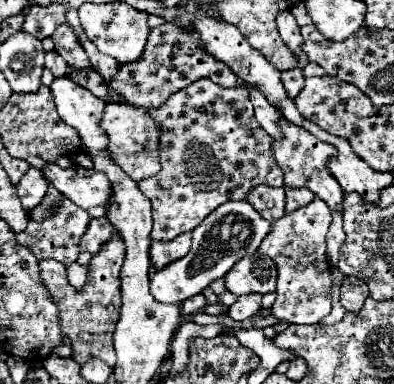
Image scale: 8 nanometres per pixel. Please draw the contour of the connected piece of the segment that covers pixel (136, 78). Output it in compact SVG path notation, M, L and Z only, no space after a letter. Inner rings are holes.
M165 22L149 33L147 47L143 49L143 59L121 67L115 79L109 83L107 93L119 93L129 105L161 107L175 91L181 91L183 87L191 85L201 77L209 77L221 87L237 87L239 83L235 73L231 73L225 63L219 63L201 49L199 34L196 31L185 31L179 29L177 23Z

